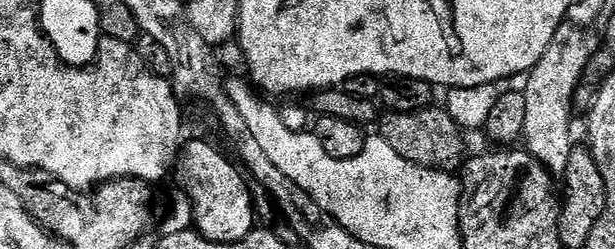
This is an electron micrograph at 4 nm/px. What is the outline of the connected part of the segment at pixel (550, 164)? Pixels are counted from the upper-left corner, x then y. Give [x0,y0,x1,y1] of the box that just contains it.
[523,26,591,173]

